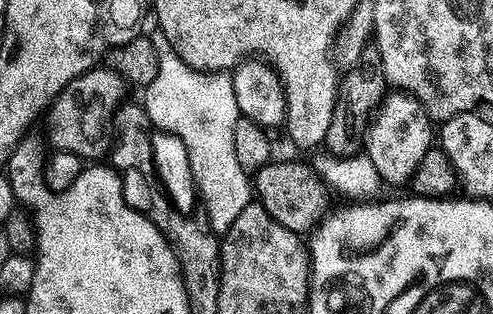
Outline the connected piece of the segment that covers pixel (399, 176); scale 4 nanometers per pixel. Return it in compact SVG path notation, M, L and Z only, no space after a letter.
M391 91L378 108L376 117L364 137L364 154L372 158L372 166L376 166L376 174L380 174L383 185L409 185L414 178L416 166L428 154L432 147L436 132L432 129L430 116L415 96L407 96L405 92Z

